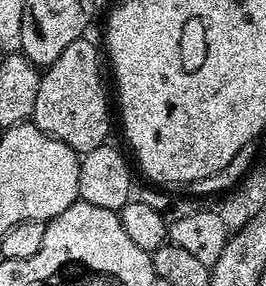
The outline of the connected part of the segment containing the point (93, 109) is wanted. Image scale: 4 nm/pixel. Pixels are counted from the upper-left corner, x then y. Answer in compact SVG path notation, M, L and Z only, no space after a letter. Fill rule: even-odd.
M88 40L70 43L70 47L43 70L31 120L31 124L37 125L43 133L66 143L80 155L109 140L110 93L104 90L104 77L100 74L102 53L96 50L94 42Z

